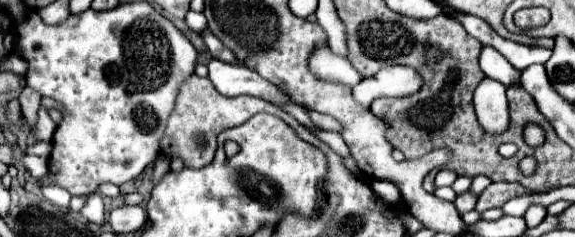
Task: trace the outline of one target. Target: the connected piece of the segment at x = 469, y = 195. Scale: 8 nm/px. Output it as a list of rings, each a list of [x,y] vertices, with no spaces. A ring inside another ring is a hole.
[[[464,191],[464,195],[460,193],[458,197],[456,197],[456,201],[454,201],[454,205],[456,205],[456,209],[460,211],[460,213],[466,213],[466,211],[472,211],[474,207],[476,207],[476,195],[472,193],[472,191]]]

